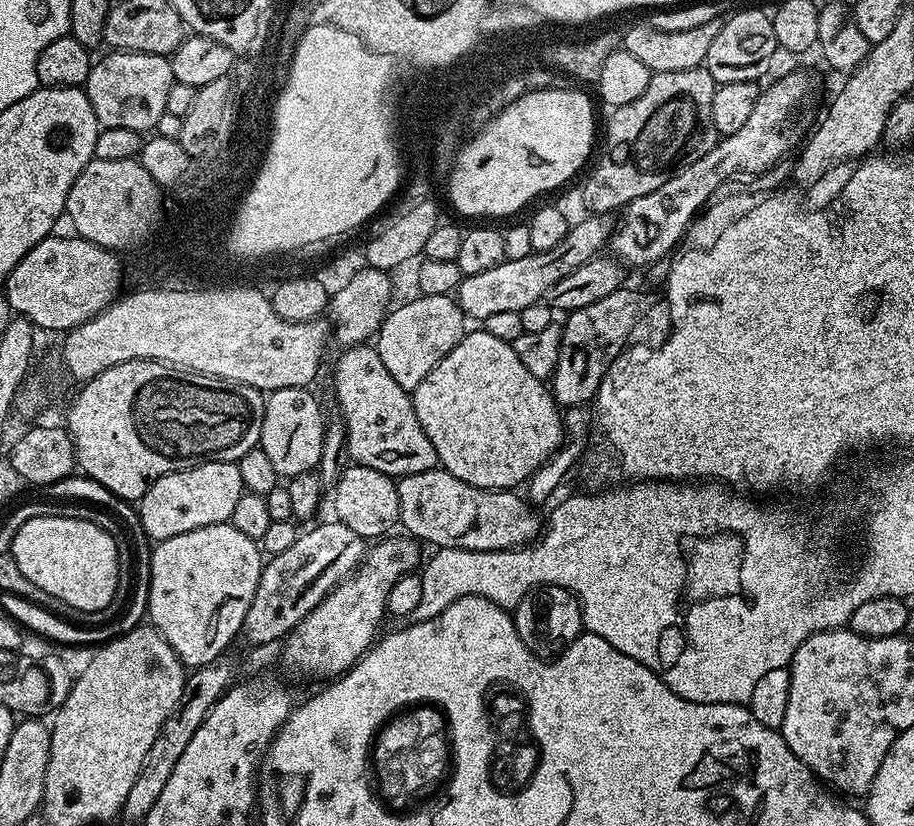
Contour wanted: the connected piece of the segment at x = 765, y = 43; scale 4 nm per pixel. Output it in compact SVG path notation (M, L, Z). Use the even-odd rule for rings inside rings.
M744 8L721 23L702 67L713 76L717 84L751 80L760 82L767 74L775 52L778 52L778 45L774 38L771 15L760 8Z

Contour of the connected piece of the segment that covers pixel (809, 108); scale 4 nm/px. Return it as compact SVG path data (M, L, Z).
M788 72L769 88L765 87L742 130L717 139L715 146L702 154L698 162L690 162L690 166L673 172L669 180L658 186L658 190L634 198L634 202L623 209L621 216L624 217L618 220L612 233L611 255L621 264L633 264L636 268L663 261L668 256L667 252L683 238L696 211L698 216L701 209L728 184L726 182L731 176L739 172L761 174L780 160L791 157L809 135L817 116L816 88L806 73Z

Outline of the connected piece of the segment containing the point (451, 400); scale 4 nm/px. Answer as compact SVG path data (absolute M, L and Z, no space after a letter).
M483 330L469 331L465 334L458 342L458 346L454 346L454 350L450 350L450 354L446 354L446 358L442 358L442 362L438 362L438 366L434 366L434 370L430 370L430 374L426 374L426 378L422 378L422 382L418 382L418 386L411 389L410 395L414 414L418 414L418 422L422 426L422 430L426 430L426 438L430 438L430 442L434 442L439 467L445 468L447 472L454 474L454 478L475 488L519 489L543 464L551 460L559 452L560 445L565 443L562 408L552 397L549 385L545 381L534 378L534 374L530 374L530 370L526 370L526 366L522 366L518 354L514 354L510 344L502 342L502 338L494 338L494 334Z

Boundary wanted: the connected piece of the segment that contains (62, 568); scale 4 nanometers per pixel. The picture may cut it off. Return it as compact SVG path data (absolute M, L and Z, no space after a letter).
M31 518L18 530L10 554L18 562L18 570L34 582L34 586L54 594L54 598L74 606L74 610L97 612L117 599L122 575L119 568L117 539L102 526L78 518Z

